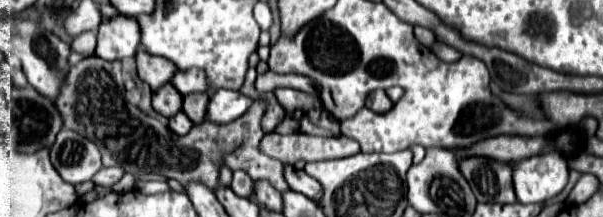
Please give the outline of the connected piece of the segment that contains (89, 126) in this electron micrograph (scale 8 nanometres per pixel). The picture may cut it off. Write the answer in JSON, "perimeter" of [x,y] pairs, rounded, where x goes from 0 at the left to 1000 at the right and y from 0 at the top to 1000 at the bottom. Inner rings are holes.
{"perimeter":[[[144,263],[121,300],[121,327],[114,327],[114,382],[108,392],[108,419],[101,419],[101,456],[91,456],[108,585],[141,622],[144,641],[154,641],[171,714],[174,770],[201,760],[221,806],[260,797],[277,825],[290,825],[300,853],[307,853],[313,825],[333,825],[333,843],[347,843],[347,862],[357,871],[363,816],[363,724],[373,705],[373,742],[383,788],[403,779],[423,834],[439,825],[459,880],[479,880],[479,853],[469,816],[469,760],[430,705],[430,659],[438,627],[433,548],[443,512],[443,475],[436,456],[426,456],[420,493],[400,530],[400,548],[373,576],[340,558],[333,576],[320,576],[313,622],[297,631],[287,622],[287,604],[280,604],[280,585],[274,585],[267,558],[217,484],[201,419],[207,419],[201,392],[201,290],[174,281],[167,263]]]}

